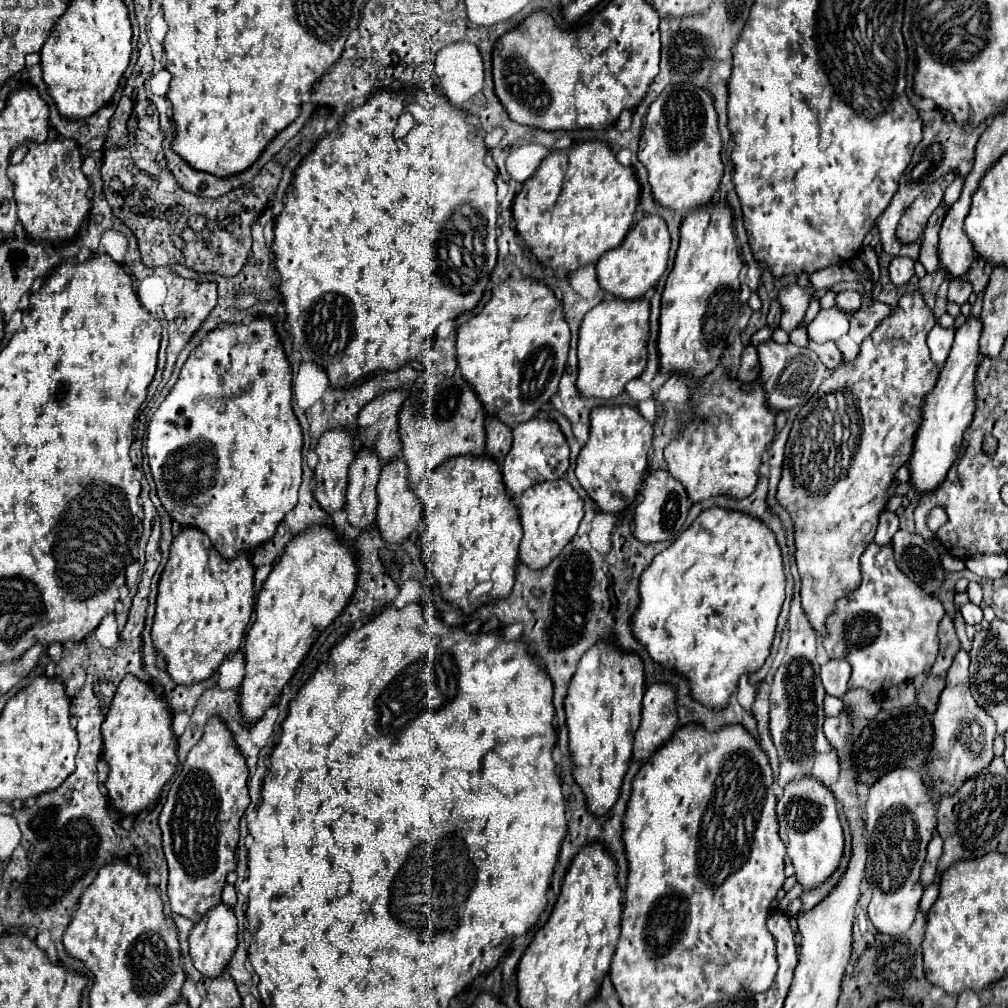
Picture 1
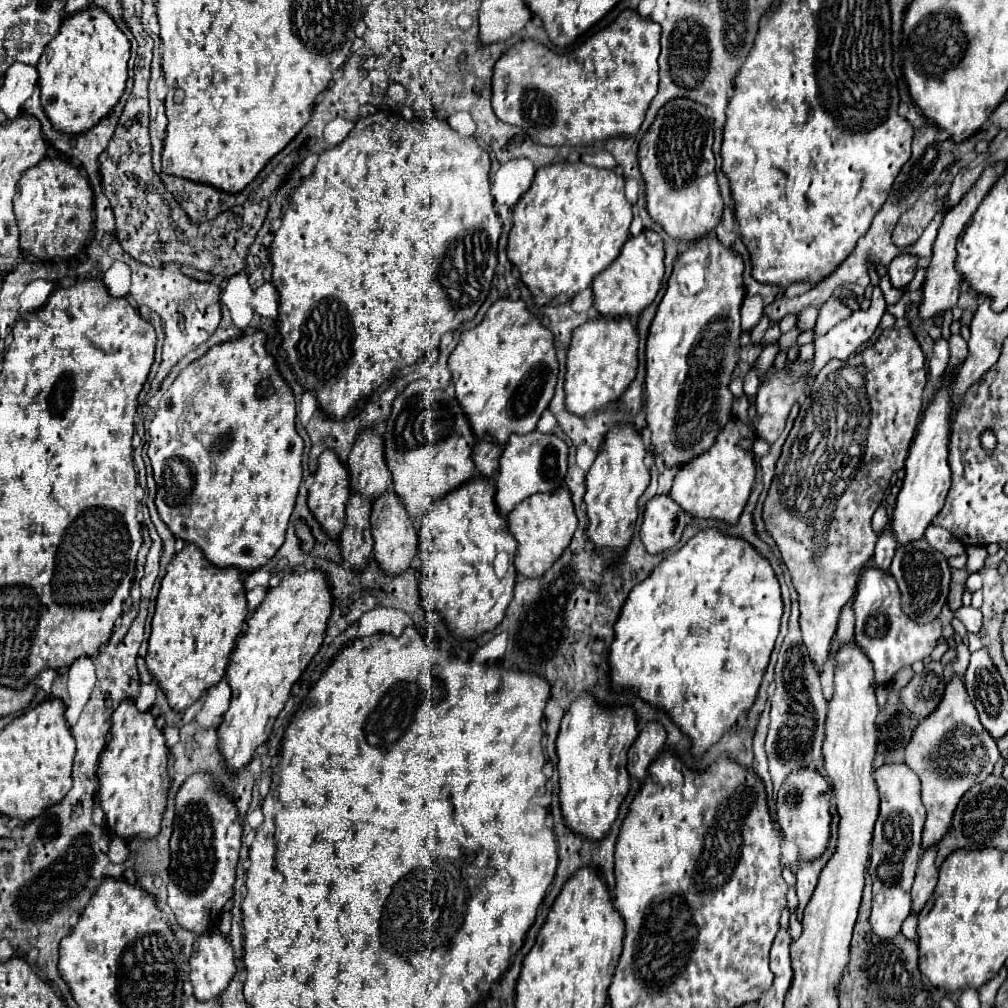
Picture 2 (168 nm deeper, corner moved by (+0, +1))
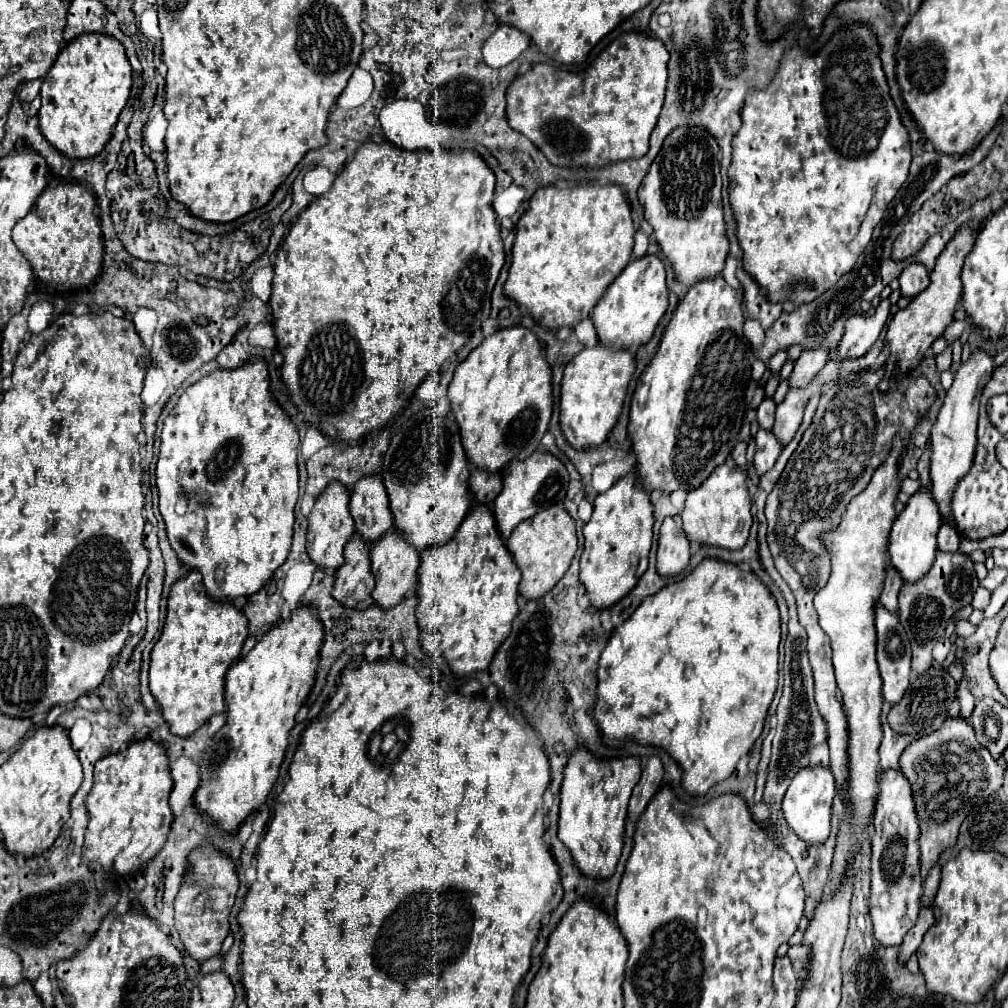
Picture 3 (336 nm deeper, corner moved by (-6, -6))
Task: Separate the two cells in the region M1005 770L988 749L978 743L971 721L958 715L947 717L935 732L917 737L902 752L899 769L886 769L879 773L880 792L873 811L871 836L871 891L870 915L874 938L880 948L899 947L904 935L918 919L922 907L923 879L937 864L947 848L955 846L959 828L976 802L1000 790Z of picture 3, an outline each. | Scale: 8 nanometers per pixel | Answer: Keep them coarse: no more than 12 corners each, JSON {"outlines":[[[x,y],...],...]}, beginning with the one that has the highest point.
{"outlines":[[[947,717],[899,758],[921,826],[921,878],[1005,770]],[[899,769],[879,773],[870,915],[899,947],[922,907],[921,826]]]}

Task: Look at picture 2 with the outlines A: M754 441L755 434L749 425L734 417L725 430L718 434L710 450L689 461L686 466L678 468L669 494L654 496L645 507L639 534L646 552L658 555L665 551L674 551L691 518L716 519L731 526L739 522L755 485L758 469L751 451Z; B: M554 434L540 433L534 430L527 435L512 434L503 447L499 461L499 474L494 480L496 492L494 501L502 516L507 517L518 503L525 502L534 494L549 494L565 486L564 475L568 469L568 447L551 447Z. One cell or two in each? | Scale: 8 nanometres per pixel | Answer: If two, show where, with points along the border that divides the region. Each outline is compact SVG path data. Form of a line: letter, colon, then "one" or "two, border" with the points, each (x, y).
A: two, border (669, 493), (669, 496), (691, 517)
B: one

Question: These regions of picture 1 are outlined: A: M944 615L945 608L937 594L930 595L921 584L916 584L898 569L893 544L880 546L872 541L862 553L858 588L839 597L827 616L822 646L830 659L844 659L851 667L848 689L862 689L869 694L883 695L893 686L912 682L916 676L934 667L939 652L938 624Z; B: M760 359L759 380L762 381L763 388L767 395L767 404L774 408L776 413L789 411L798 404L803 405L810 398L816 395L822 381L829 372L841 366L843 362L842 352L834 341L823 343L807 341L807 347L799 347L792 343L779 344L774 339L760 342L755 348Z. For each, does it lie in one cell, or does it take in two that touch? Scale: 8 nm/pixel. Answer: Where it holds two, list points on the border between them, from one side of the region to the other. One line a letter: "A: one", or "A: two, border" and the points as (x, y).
A: one
B: two, border (807, 346), (819, 359), (828, 372)

